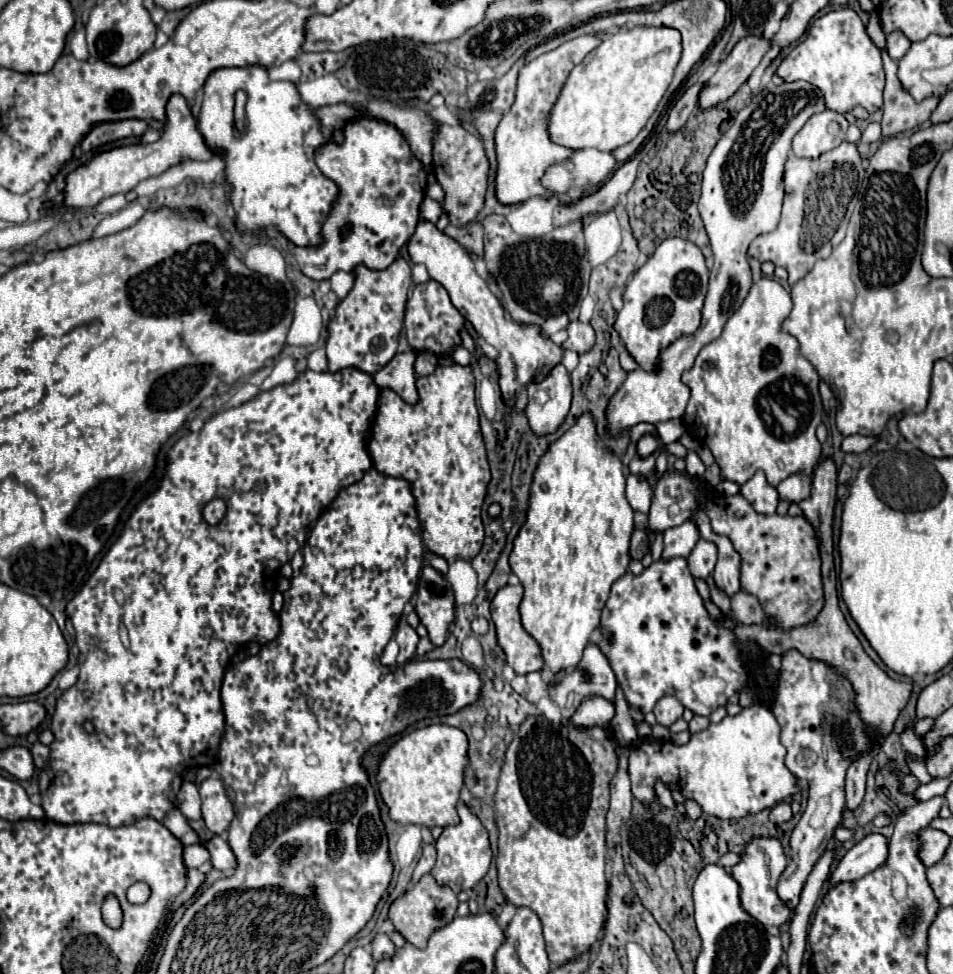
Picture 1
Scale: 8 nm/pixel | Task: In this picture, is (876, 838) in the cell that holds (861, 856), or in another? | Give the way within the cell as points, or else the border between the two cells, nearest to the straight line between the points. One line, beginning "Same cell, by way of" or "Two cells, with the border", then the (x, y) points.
Same cell, by way of (873, 855)

